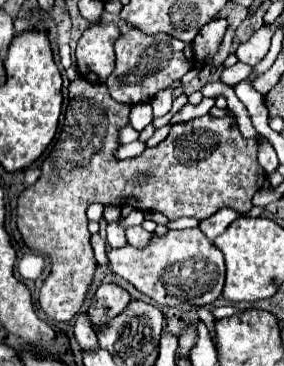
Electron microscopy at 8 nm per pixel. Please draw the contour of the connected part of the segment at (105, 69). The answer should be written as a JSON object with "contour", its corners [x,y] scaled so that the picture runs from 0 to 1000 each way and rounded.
{"contour":[[[405,66],[313,71],[271,120],[271,186],[313,224],[370,224],[405,180],[398,120],[419,104]]]}

